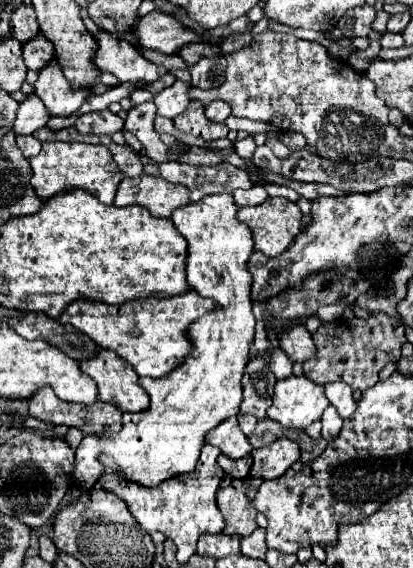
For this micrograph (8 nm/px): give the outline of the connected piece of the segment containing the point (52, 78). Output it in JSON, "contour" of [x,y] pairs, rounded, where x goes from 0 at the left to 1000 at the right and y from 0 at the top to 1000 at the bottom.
{"contour":[[[123,106],[123,113],[114,113],[114,120],[94,127],[94,141],[85,144],[85,165],[104,176],[104,183],[128,204],[177,201],[215,169],[211,158],[182,155],[153,134],[138,106]]]}

